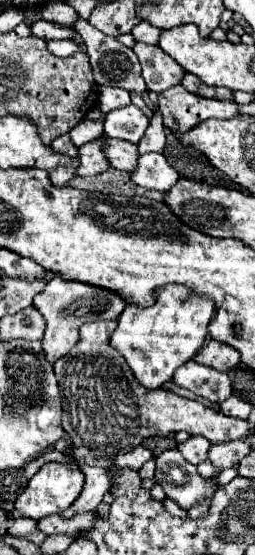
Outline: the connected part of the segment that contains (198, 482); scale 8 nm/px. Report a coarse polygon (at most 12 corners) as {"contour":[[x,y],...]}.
{"contour":[[178,448],[156,458],[154,482],[184,510],[220,488]]}

